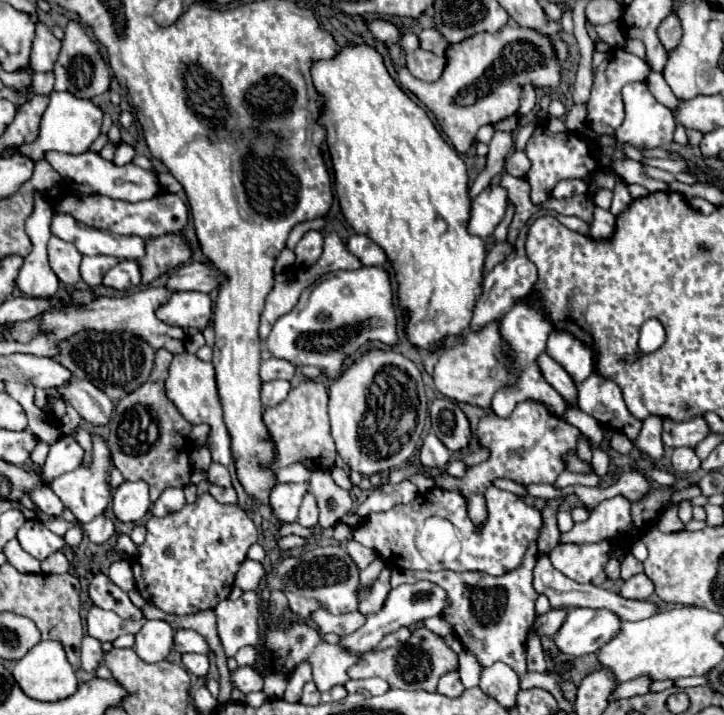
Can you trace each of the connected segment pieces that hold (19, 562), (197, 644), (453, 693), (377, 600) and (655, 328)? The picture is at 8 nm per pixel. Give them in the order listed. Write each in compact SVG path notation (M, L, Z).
M16 538L8 540L8 542L4 544L2 552L4 552L6 560L8 560L18 572L36 572L36 574L40 574L40 562L38 562L36 558L28 556L28 554L20 548L20 544L18 544Z
M178 630L176 636L174 636L174 650L178 654L186 654L186 652L210 654L210 648L208 648L206 640L194 630Z
M448 672L448 674L444 674L444 676L440 678L440 682L438 682L438 692L440 692L442 696L448 696L448 698L460 696L460 694L464 692L464 686L462 686L462 682L460 682L460 678L458 678L458 672Z
M384 568L382 574L380 574L380 578L374 582L372 590L370 590L370 592L360 592L358 610L360 610L364 616L374 614L374 612L378 612L378 610L384 606L386 596L388 596L388 592L390 592L390 580L388 580L388 578L390 578L390 570Z
M646 320L642 330L640 330L640 340L638 340L638 352L640 354L650 354L658 350L664 344L664 328L658 320Z

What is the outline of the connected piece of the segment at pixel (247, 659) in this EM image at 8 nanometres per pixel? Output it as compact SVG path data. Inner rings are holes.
M244 646L240 648L240 652L236 652L236 662L238 666L252 666L256 662L256 650L252 646Z

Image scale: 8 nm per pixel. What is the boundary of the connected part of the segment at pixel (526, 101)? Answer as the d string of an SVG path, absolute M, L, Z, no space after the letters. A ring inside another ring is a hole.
M524 86L522 88L522 102L520 102L520 116L528 116L530 112L536 110L536 92L532 86Z

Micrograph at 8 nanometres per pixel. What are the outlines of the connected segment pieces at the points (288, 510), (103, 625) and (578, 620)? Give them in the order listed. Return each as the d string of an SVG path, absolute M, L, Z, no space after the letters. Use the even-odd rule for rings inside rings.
M276 484L270 494L270 504L274 510L274 516L280 522L296 522L298 508L302 504L304 494L308 492L310 484Z
M92 606L86 618L88 634L100 642L114 642L122 634L136 634L146 622L146 618L142 618L141 622L124 620L116 612L110 612L98 606Z
M570 608L564 624L554 636L560 652L584 656L598 652L608 640L620 632L620 618L608 610Z

